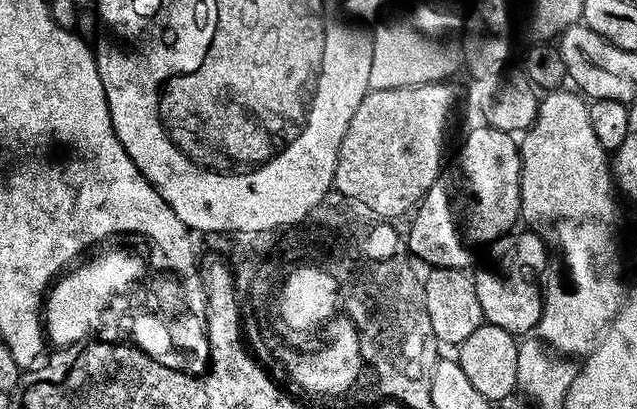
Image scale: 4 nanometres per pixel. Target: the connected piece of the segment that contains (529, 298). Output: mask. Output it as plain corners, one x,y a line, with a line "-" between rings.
530,230
523,234
510,232
489,243
485,251
486,263
472,274
483,319
489,325
504,328
515,336
529,335
537,327
544,301
544,290
540,278
538,282
538,273
546,266
548,246
541,234

